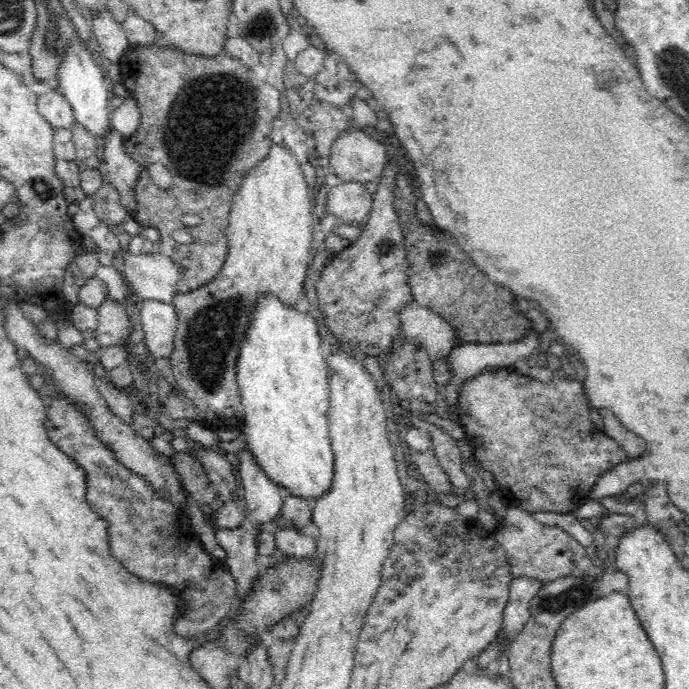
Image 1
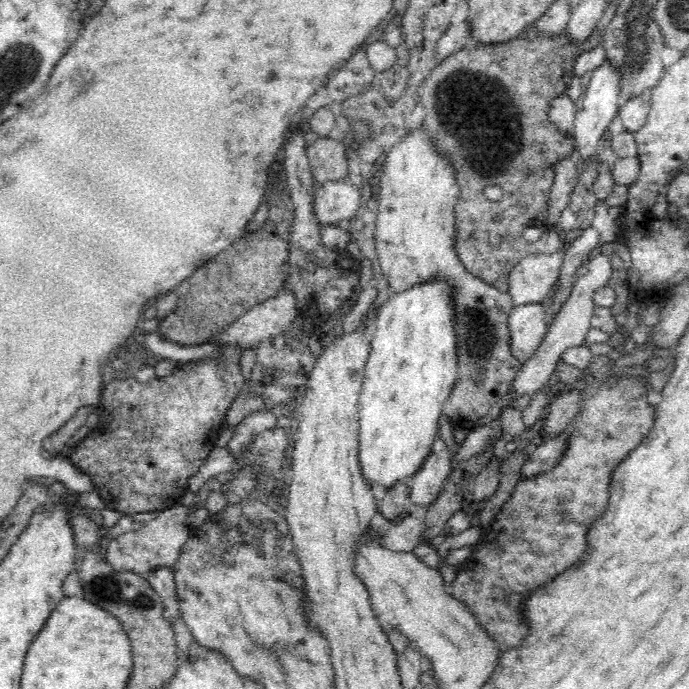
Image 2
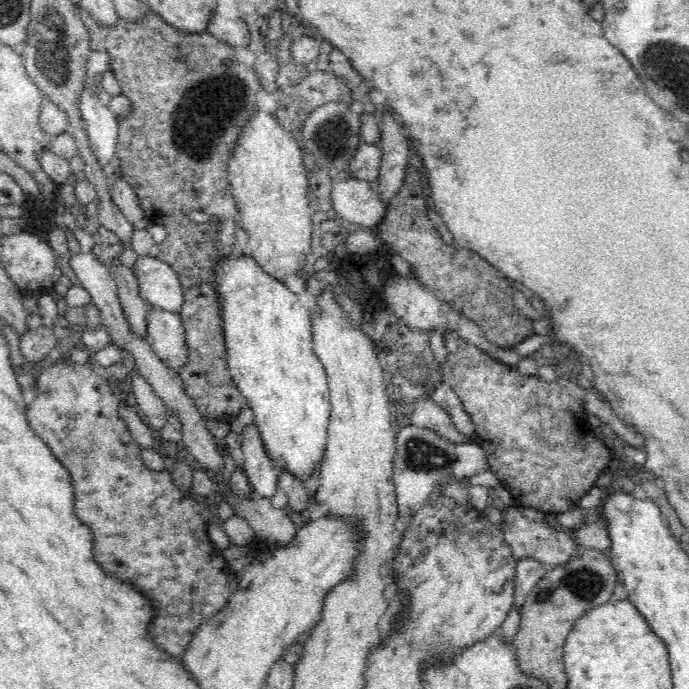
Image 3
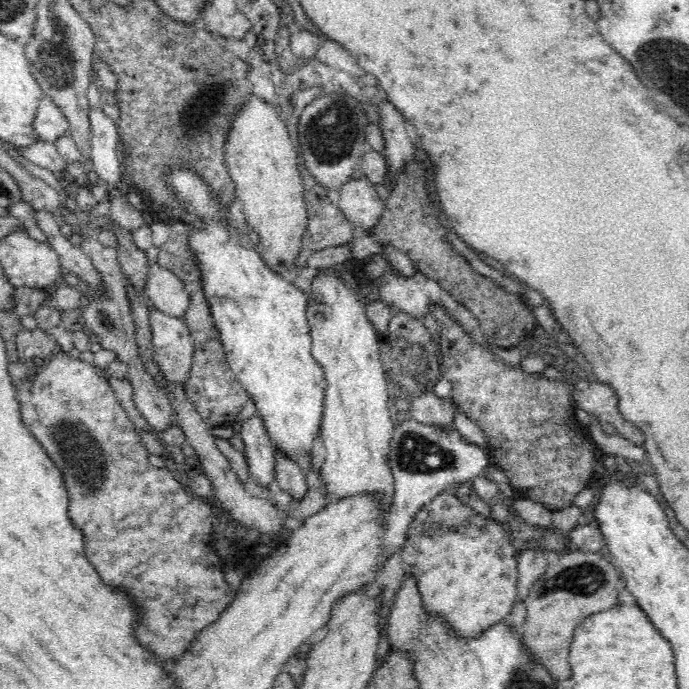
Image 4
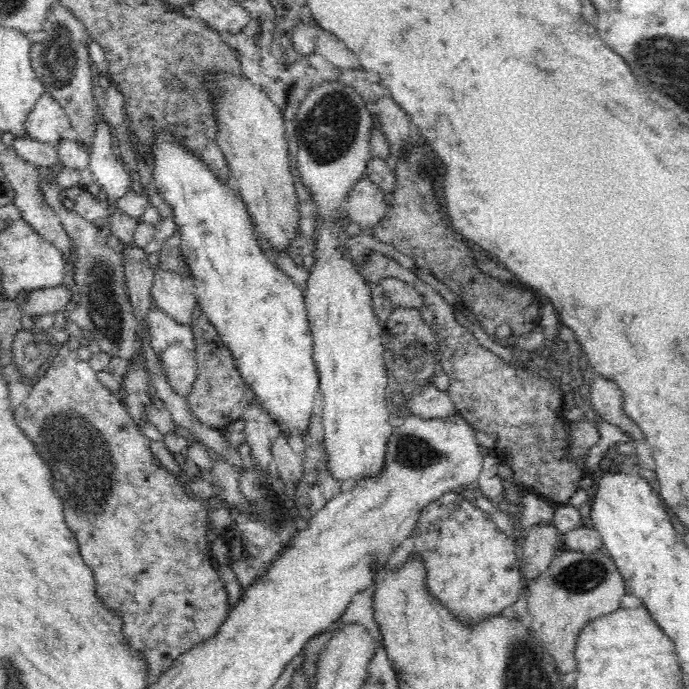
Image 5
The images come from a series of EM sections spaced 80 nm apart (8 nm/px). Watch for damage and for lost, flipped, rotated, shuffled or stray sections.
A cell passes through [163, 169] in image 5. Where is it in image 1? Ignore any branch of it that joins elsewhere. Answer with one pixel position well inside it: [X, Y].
[284, 381]

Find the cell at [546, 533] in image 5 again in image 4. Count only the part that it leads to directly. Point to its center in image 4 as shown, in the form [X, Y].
[532, 563]

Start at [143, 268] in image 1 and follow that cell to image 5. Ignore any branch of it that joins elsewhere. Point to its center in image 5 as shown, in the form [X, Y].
[170, 295]

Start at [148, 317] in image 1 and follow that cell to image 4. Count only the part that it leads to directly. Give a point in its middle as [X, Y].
[173, 351]

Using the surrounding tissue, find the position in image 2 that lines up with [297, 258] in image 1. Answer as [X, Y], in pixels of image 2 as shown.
[391, 258]

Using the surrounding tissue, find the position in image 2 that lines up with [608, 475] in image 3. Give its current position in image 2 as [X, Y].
[80, 475]

